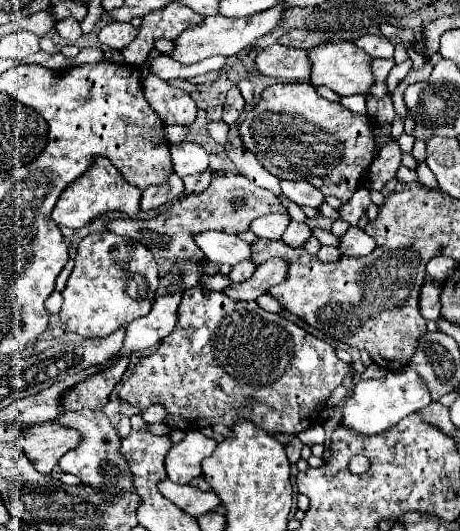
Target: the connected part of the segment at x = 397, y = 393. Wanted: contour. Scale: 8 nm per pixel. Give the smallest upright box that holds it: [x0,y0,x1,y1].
[339,366,431,434]

